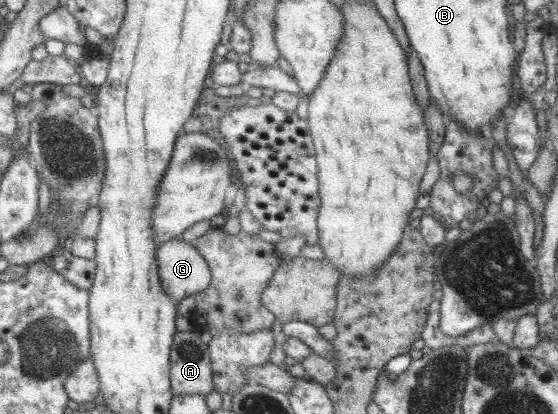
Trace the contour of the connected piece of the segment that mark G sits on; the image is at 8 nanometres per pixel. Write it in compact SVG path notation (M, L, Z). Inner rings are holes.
M172 237L172 239L165 240L158 246L155 255L163 291L172 297L174 302L180 302L180 299L185 296L195 295L209 285L211 281L210 269L192 243Z

